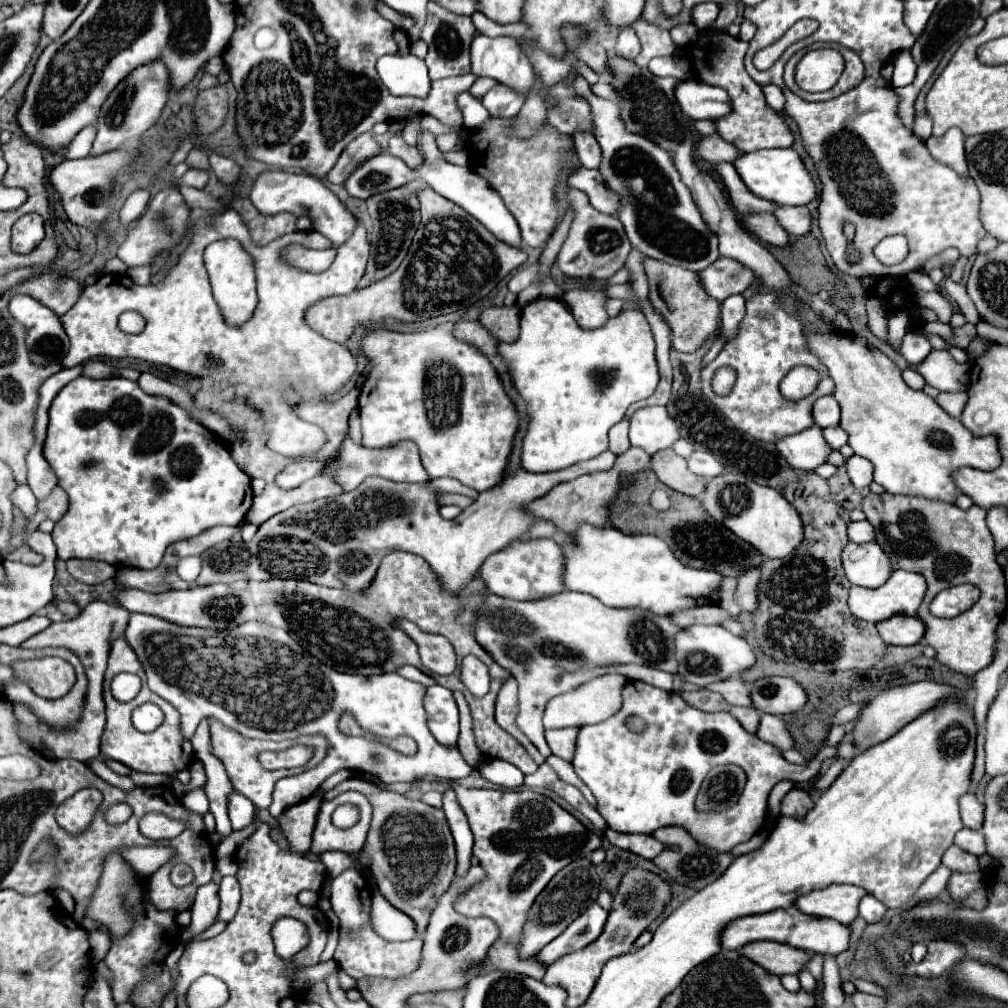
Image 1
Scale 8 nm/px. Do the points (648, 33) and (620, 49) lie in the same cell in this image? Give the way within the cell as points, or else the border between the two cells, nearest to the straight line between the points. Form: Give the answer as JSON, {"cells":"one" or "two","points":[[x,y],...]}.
{"cells":"two","points":[[631,25],[633,27],[634,33],[637,33],[637,36],[639,37],[642,46],[641,53],[634,60]]}

